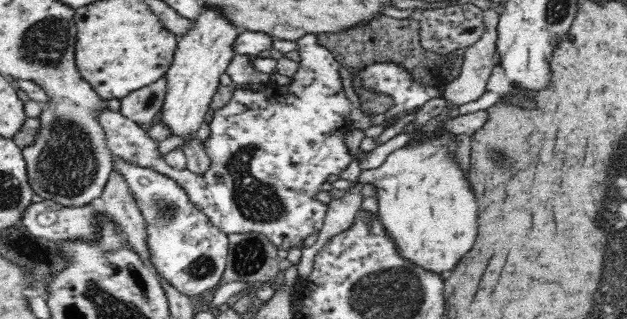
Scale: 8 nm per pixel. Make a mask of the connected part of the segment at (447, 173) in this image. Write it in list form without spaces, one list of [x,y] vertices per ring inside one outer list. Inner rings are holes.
[[[426,133],[424,139],[395,150],[387,156],[379,168],[361,169],[358,183],[373,184],[378,190],[378,213],[375,215],[381,223],[381,230],[401,259],[413,263],[422,271],[447,276],[457,266],[457,262],[473,248],[477,238],[477,203],[469,191],[469,183],[463,177],[461,169],[445,155],[443,144],[447,139],[443,135]]]

